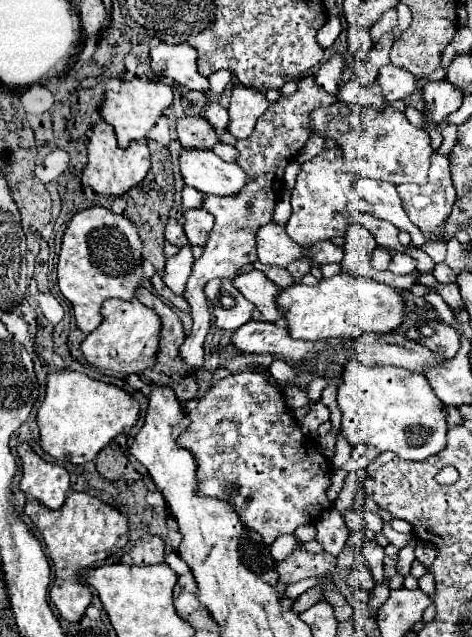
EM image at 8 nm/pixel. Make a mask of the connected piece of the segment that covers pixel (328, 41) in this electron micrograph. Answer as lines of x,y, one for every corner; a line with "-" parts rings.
329,16
327,22
317,32
317,41
325,49
335,42
341,33
342,26
337,16

